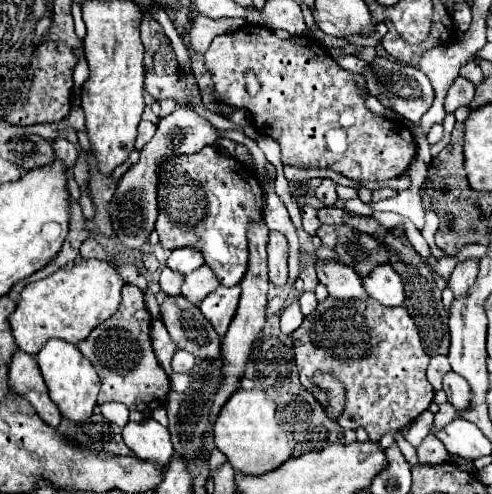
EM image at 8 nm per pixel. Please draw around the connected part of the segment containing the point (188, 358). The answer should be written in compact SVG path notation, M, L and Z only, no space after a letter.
M176 351L174 359L172 359L174 373L186 373L192 369L192 365L194 365L194 355L190 355L188 351Z

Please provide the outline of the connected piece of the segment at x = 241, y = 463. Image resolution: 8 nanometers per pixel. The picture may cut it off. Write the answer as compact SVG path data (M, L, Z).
M238 389L232 393L230 401L224 403L224 409L220 409L220 417L212 427L212 435L216 447L226 455L234 469L242 473L260 475L276 469L292 457L288 439L276 425L276 403L260 389Z

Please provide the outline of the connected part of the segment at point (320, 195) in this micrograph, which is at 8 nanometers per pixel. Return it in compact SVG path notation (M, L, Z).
M324 179L322 183L320 183L320 187L316 189L316 193L314 193L314 197L318 199L318 201L322 201L326 207L332 207L334 203L336 203L336 185L334 185L334 181L330 181L330 179Z

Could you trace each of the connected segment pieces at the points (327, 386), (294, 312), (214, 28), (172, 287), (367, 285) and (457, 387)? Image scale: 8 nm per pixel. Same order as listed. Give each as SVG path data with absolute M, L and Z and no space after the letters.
M320 371L316 373L314 381L316 387L328 395L328 407L324 407L326 417L336 421L344 411L344 385L340 385L340 381L336 381L336 377L332 377L330 373L320 373Z
M296 299L296 301L292 301L290 305L286 305L286 307L282 309L282 315L280 315L282 331L284 331L286 335L290 335L296 327L300 327L302 319L304 319L304 315L302 315L300 303L298 303L298 299Z
M196 15L192 19L192 27L190 27L190 37L192 37L192 51L194 53L206 53L212 39L216 35L222 35L222 33L230 33L230 31L236 31L244 25L246 21L244 19L232 19L232 17L220 17L216 21L212 21L210 17L204 17L204 15Z
M168 267L162 269L160 273L160 287L166 295L180 295L180 287L184 283L184 275L182 273L176 273Z
M380 265L380 269L368 273L362 283L366 293L386 307L398 307L404 303L402 279L390 265Z
M448 371L446 375L444 375L444 391L446 391L446 395L448 395L448 401L458 409L458 411L462 411L462 409L466 409L468 405L470 405L470 387L468 387L468 383L466 383L466 379L464 377L460 377L458 373L454 373L454 371Z

